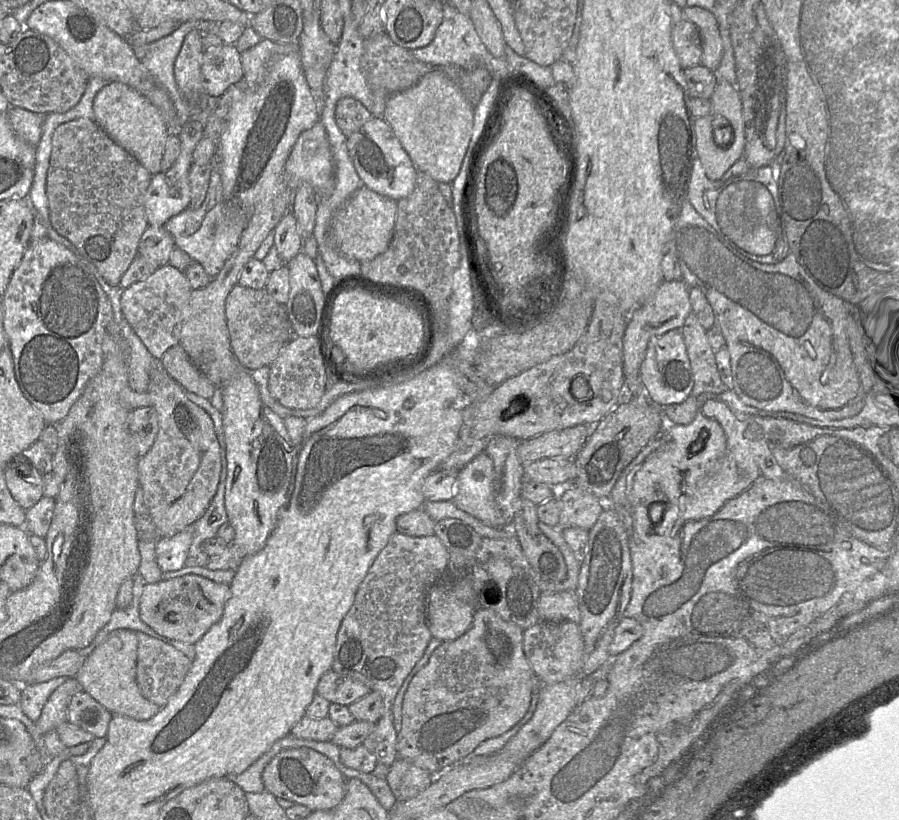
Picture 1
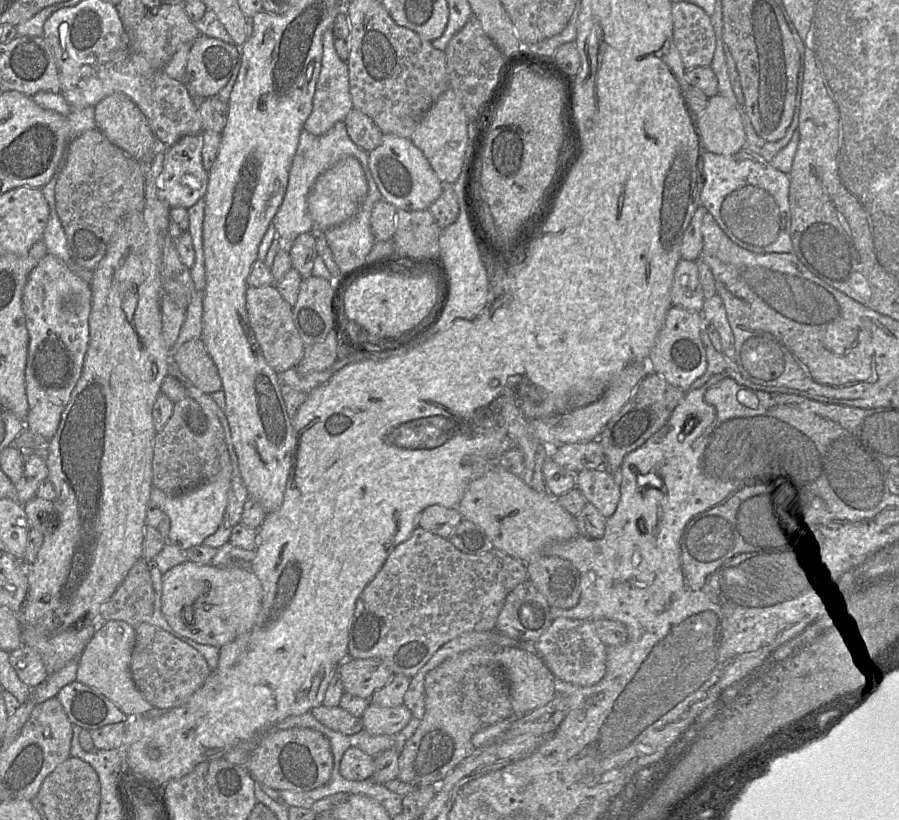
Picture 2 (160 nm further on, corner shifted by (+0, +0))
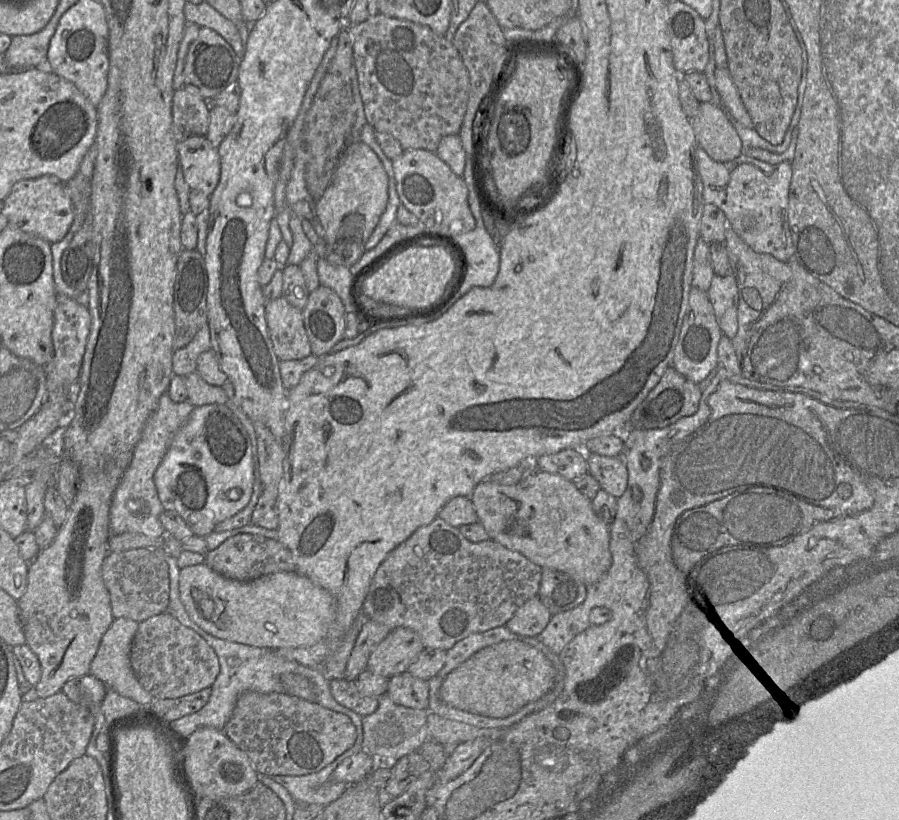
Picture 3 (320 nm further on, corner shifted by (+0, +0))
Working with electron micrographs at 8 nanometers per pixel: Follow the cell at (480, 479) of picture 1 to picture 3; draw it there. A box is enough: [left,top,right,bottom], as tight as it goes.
[470,465,611,585]

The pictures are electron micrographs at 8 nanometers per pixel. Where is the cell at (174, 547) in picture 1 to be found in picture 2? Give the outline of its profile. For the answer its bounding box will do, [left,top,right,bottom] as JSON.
[150,443,232,551]

